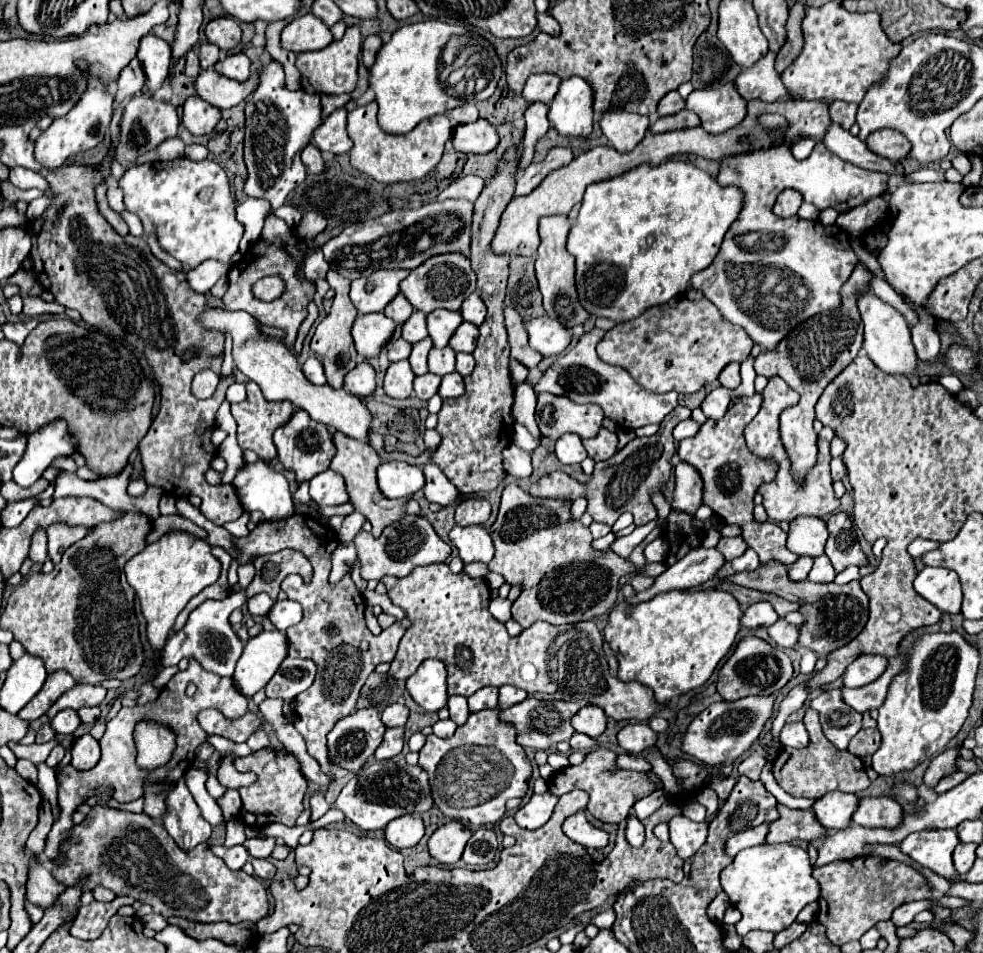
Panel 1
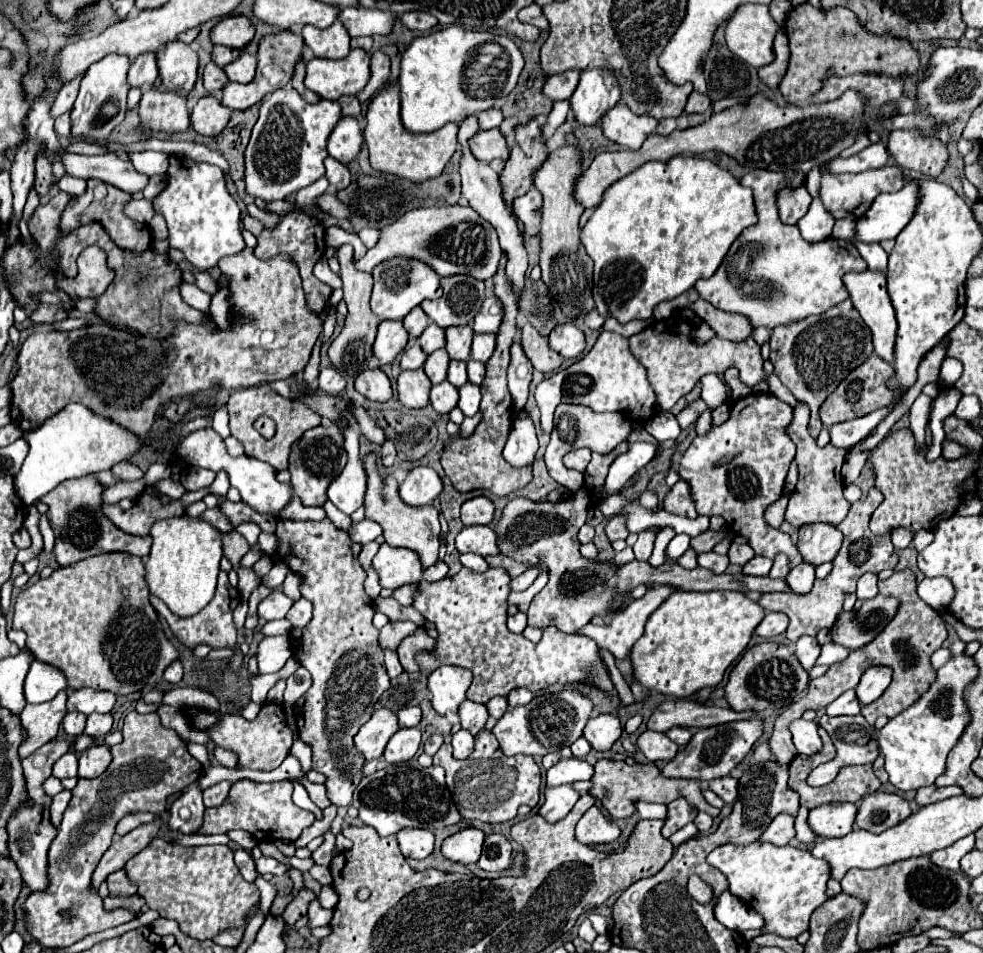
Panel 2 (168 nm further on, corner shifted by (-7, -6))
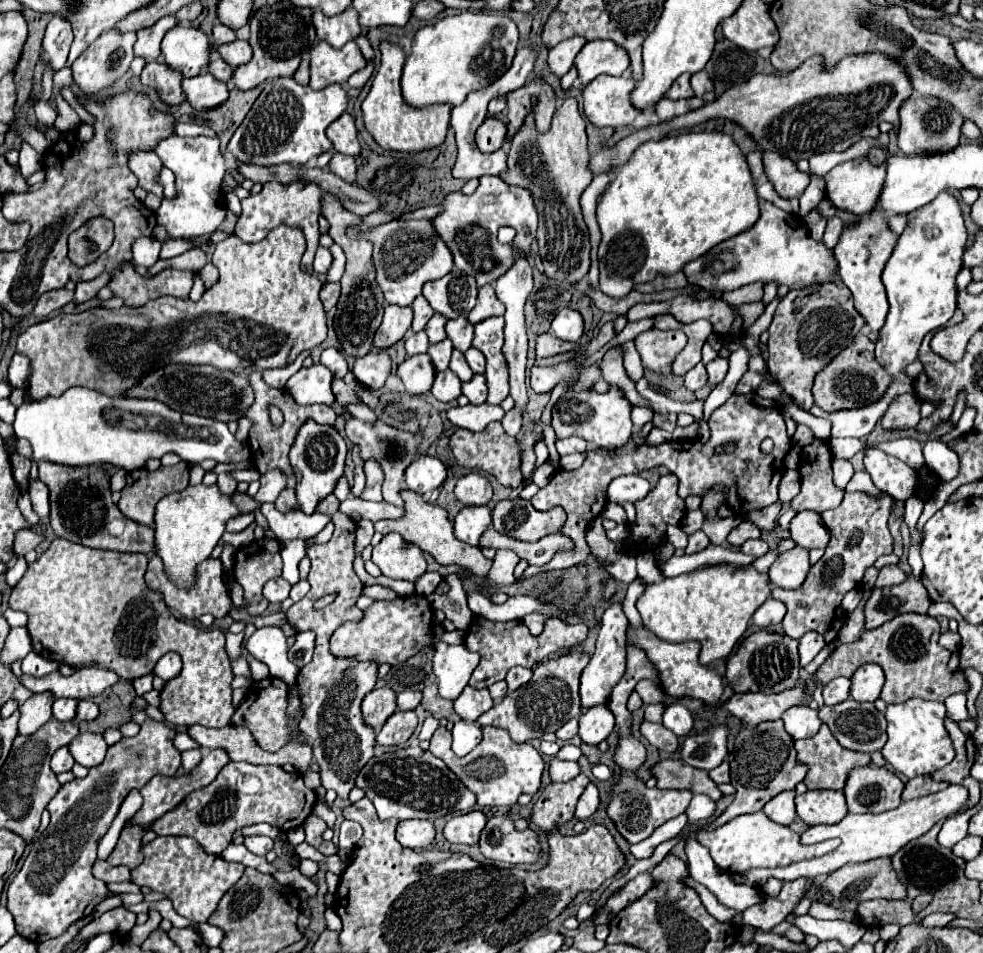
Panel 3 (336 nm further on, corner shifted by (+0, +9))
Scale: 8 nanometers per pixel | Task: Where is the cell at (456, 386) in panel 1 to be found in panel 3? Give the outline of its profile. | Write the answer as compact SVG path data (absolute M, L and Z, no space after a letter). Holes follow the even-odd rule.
M474 374L470 382L462 384L462 394L470 400L470 404L482 404L486 400L486 378L482 374Z

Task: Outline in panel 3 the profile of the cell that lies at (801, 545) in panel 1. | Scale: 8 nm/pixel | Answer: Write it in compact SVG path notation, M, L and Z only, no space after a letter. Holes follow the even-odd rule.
M810 510L798 512L792 522L790 522L790 536L792 540L806 548L826 548L830 536L828 536L828 528L822 524L822 516Z

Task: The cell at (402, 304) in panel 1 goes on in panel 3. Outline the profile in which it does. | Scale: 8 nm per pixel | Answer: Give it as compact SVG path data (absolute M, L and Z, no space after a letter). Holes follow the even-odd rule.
M418 296L414 302L412 302L412 310L414 310L414 318L412 318L412 332L420 332L426 322L430 320L430 316L434 314L434 310L430 308L430 304L424 300L424 296Z

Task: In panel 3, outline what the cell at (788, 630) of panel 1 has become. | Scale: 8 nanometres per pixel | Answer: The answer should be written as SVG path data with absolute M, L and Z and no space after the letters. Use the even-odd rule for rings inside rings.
M806 632L806 636L800 638L800 646L798 646L798 652L800 652L800 664L806 666L824 646L824 638L818 634L818 632Z

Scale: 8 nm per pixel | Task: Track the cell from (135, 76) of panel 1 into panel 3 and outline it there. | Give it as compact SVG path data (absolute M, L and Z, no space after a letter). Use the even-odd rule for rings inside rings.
M166 16L160 18L154 26L150 28L142 28L138 30L138 40L134 44L134 56L146 58L146 60L156 60L160 56L160 42L164 38L164 34L176 24L174 16Z

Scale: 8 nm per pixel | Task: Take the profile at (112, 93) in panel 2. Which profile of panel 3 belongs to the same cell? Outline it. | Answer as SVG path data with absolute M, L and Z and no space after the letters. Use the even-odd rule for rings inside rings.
M108 30L108 32L102 32L102 36L98 36L86 52L80 54L80 58L72 64L72 74L74 74L74 82L78 84L84 98L98 96L102 90L106 90L108 86L118 82L128 72L128 66L134 58L132 56L134 42L136 42L136 32L120 34L116 30Z

